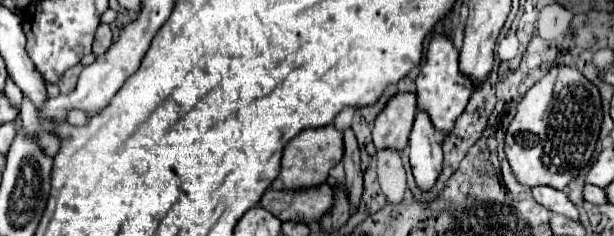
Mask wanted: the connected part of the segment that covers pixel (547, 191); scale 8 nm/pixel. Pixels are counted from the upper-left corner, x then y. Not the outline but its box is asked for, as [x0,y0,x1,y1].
[533,187,579,219]

